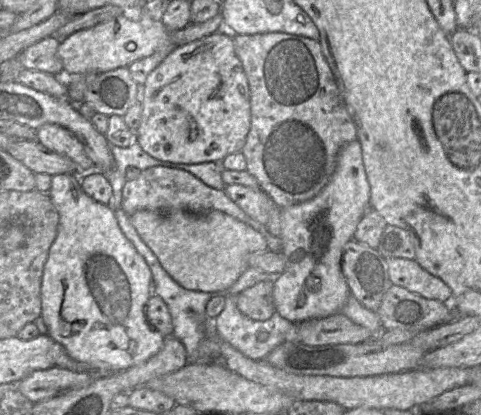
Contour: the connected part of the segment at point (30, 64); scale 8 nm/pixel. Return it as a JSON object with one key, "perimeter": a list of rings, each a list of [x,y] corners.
{"perimeter":[[[57,36],[44,38],[24,49],[17,57],[25,69],[64,77],[63,64],[57,53],[60,42]]]}

